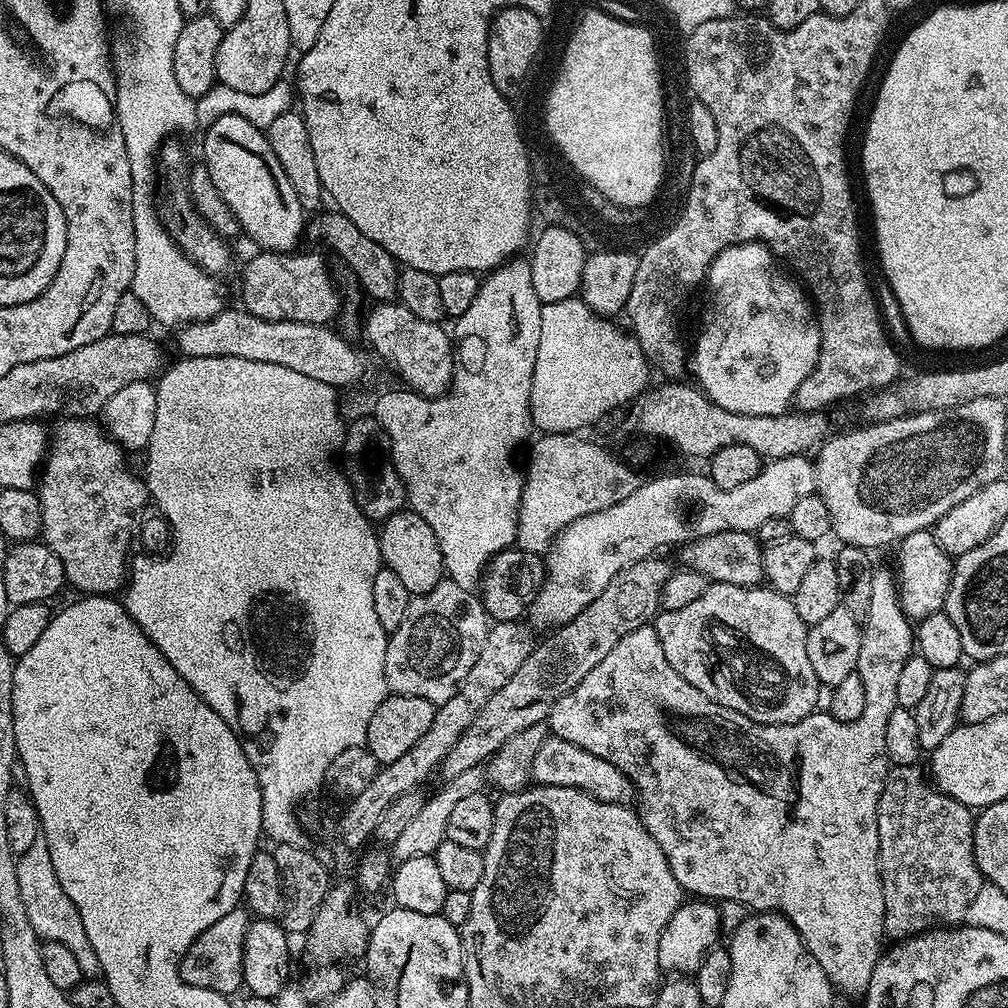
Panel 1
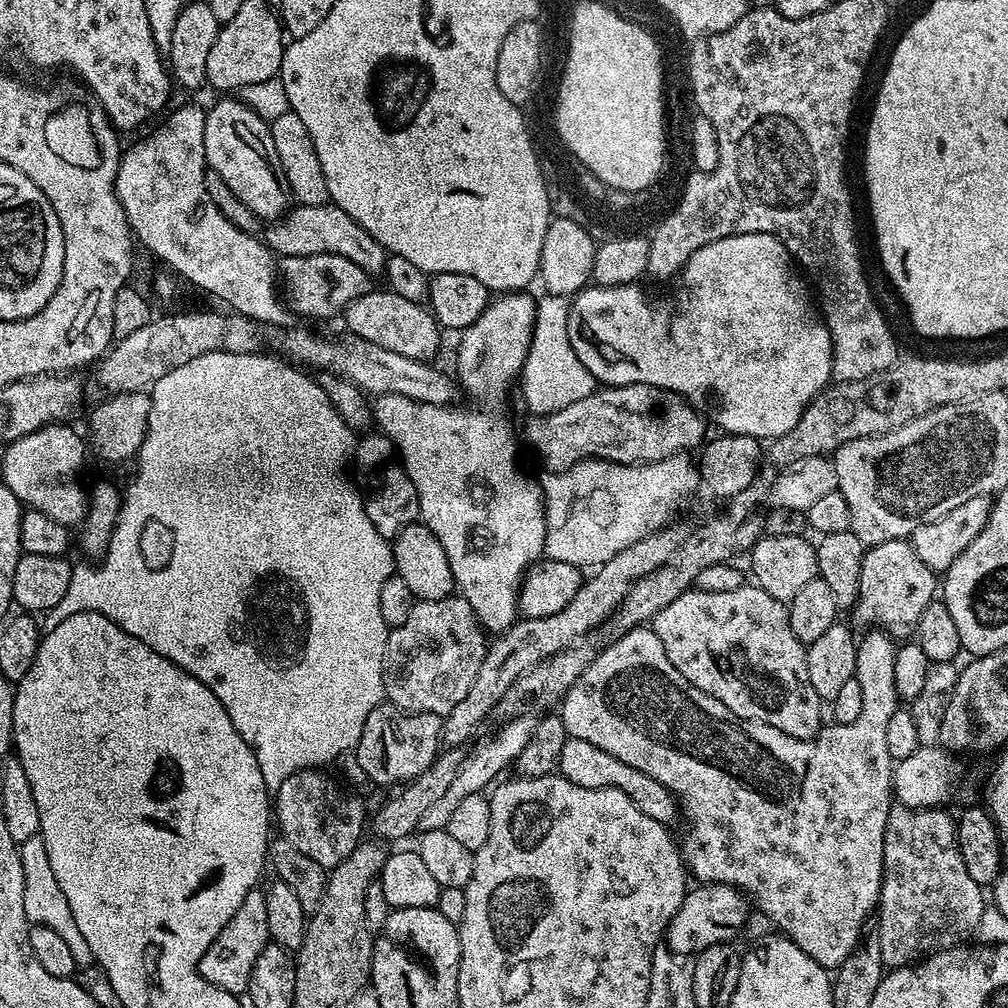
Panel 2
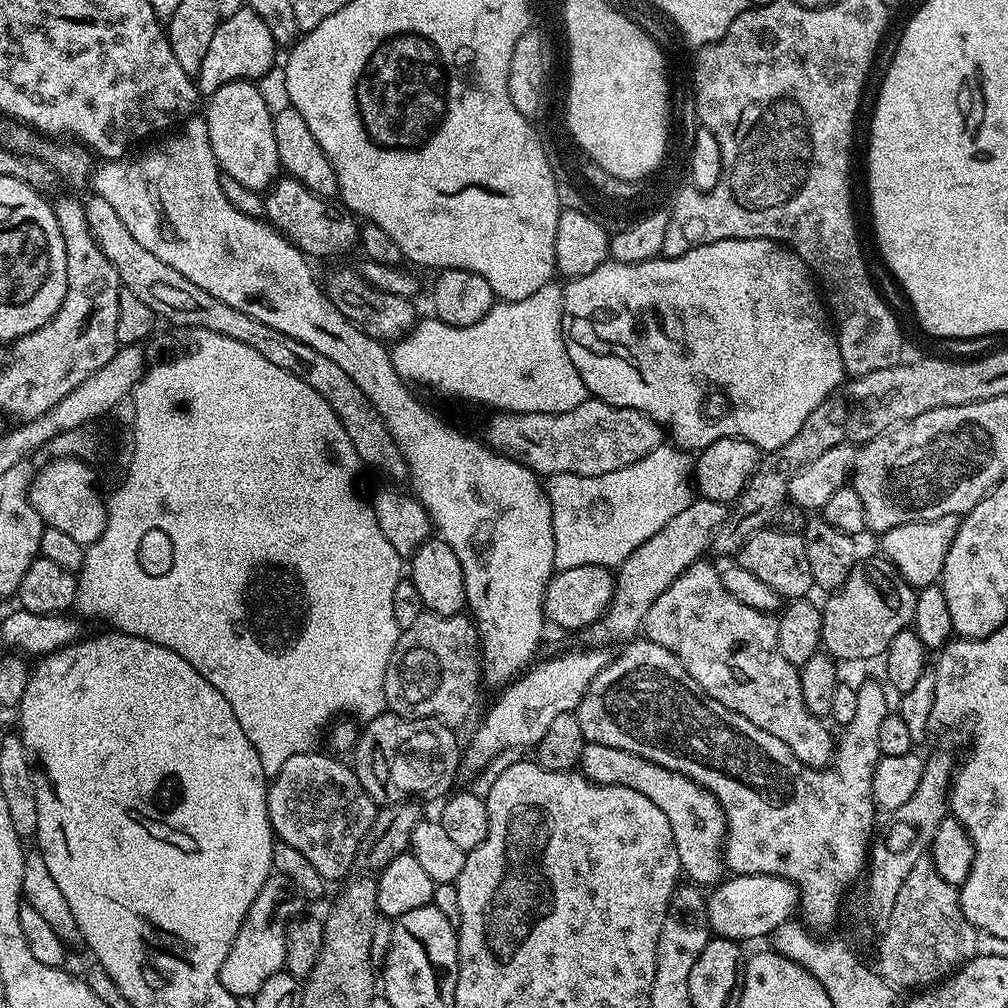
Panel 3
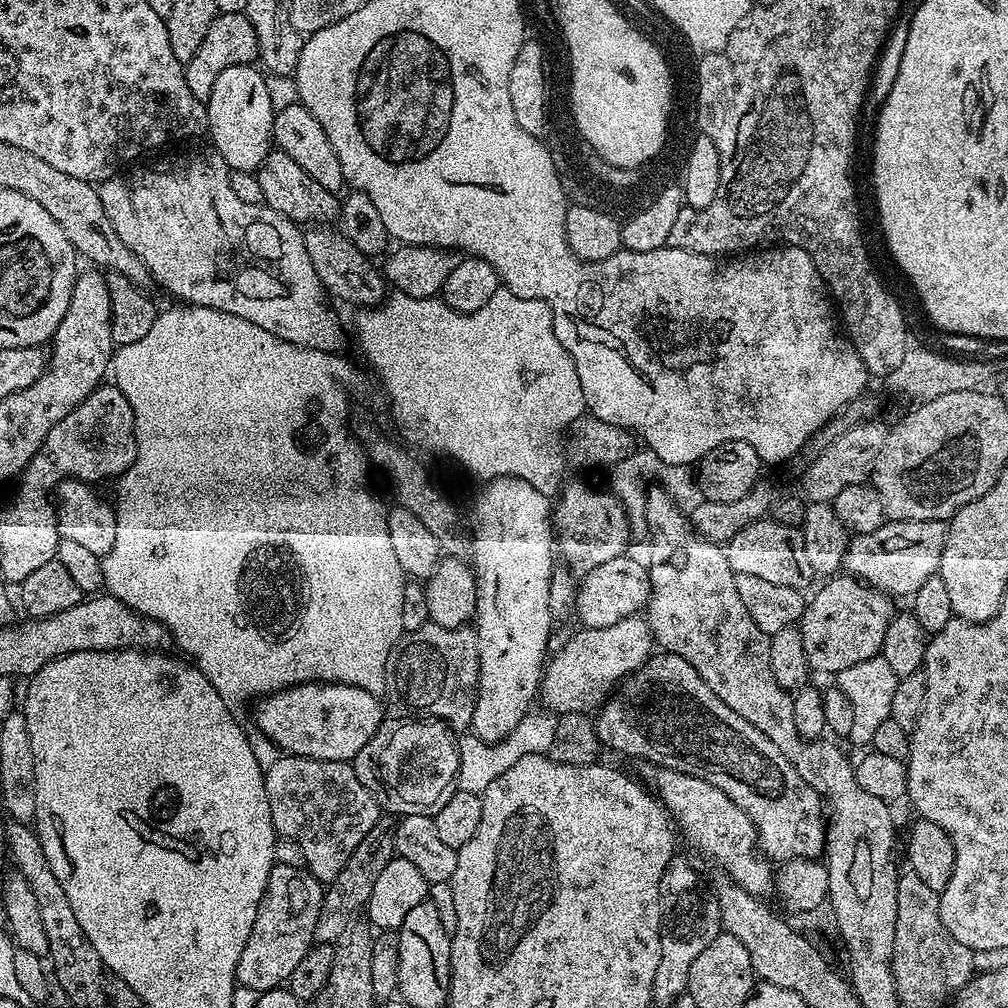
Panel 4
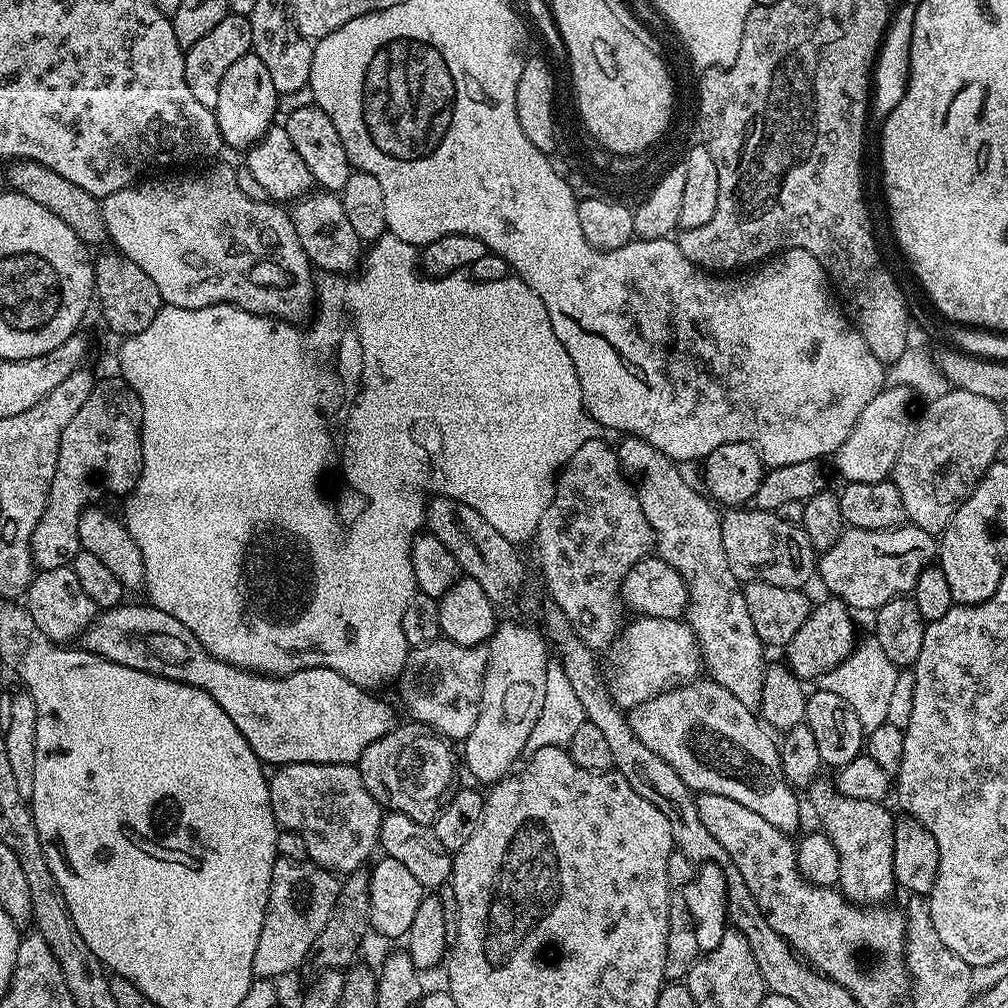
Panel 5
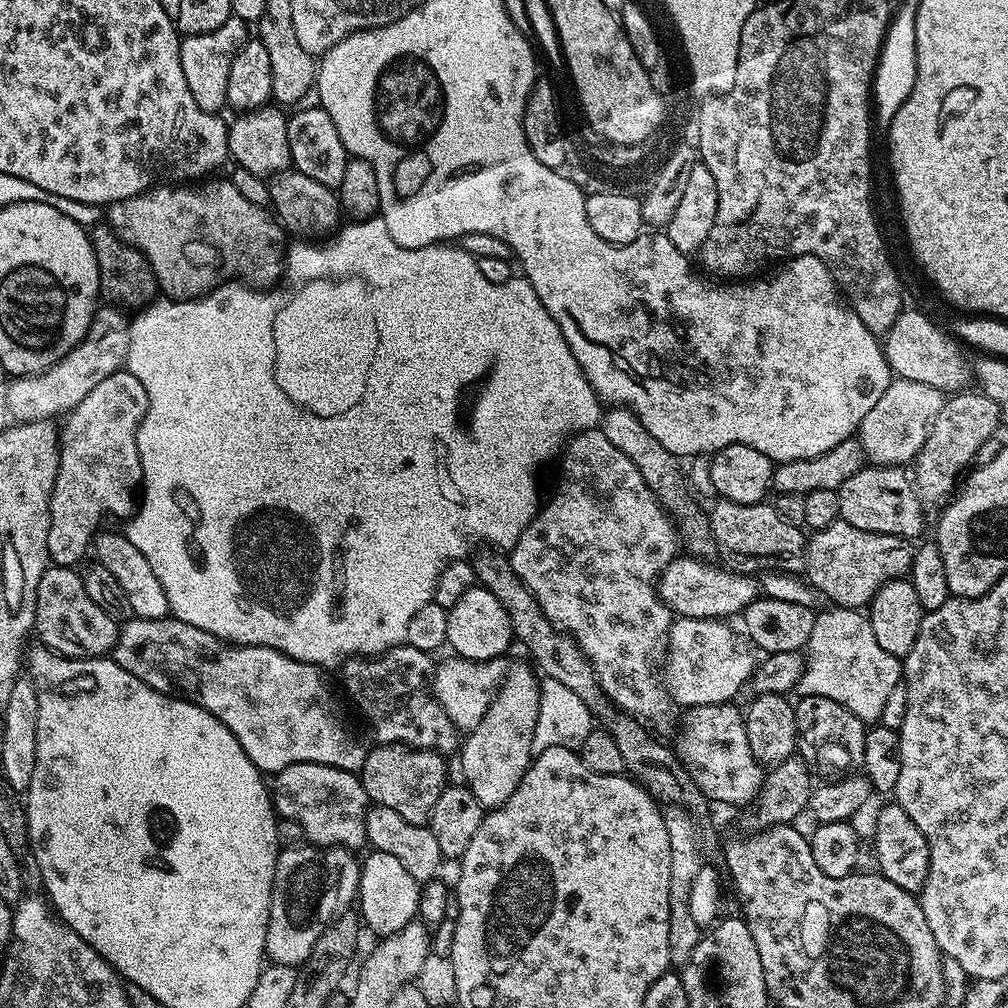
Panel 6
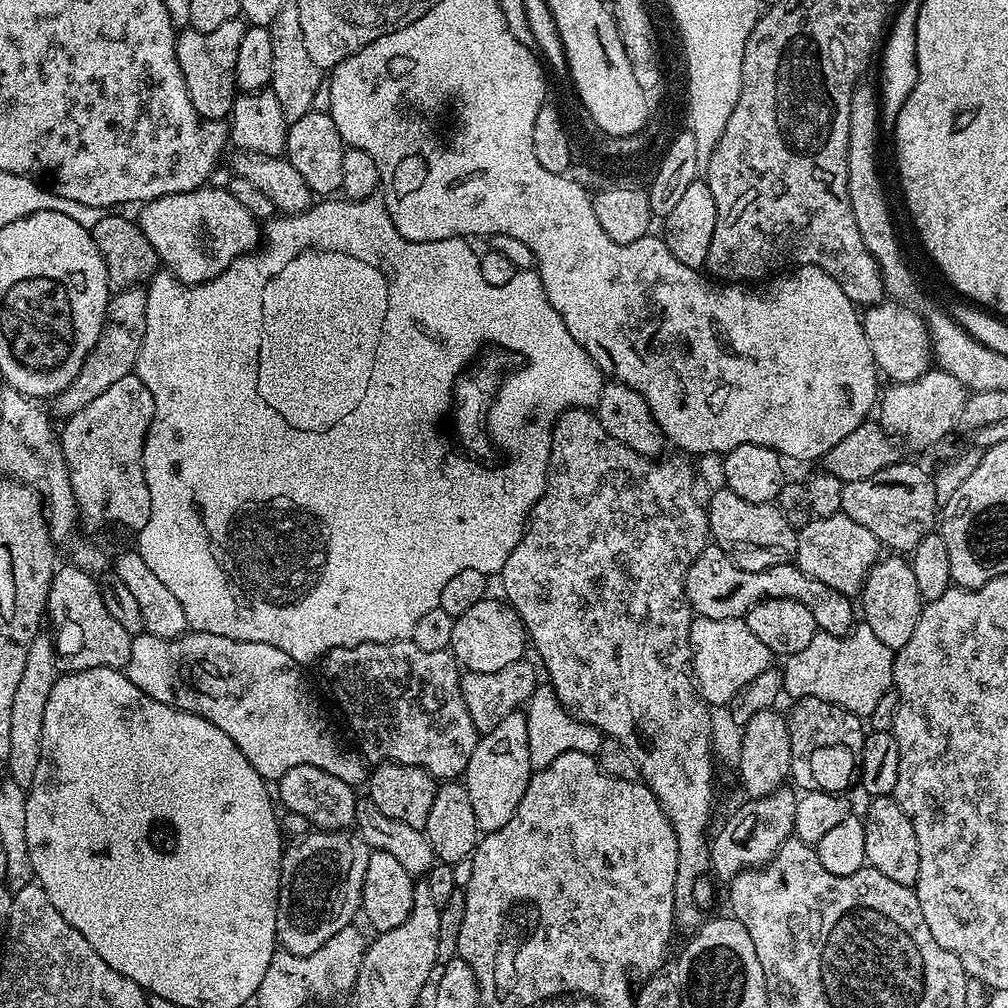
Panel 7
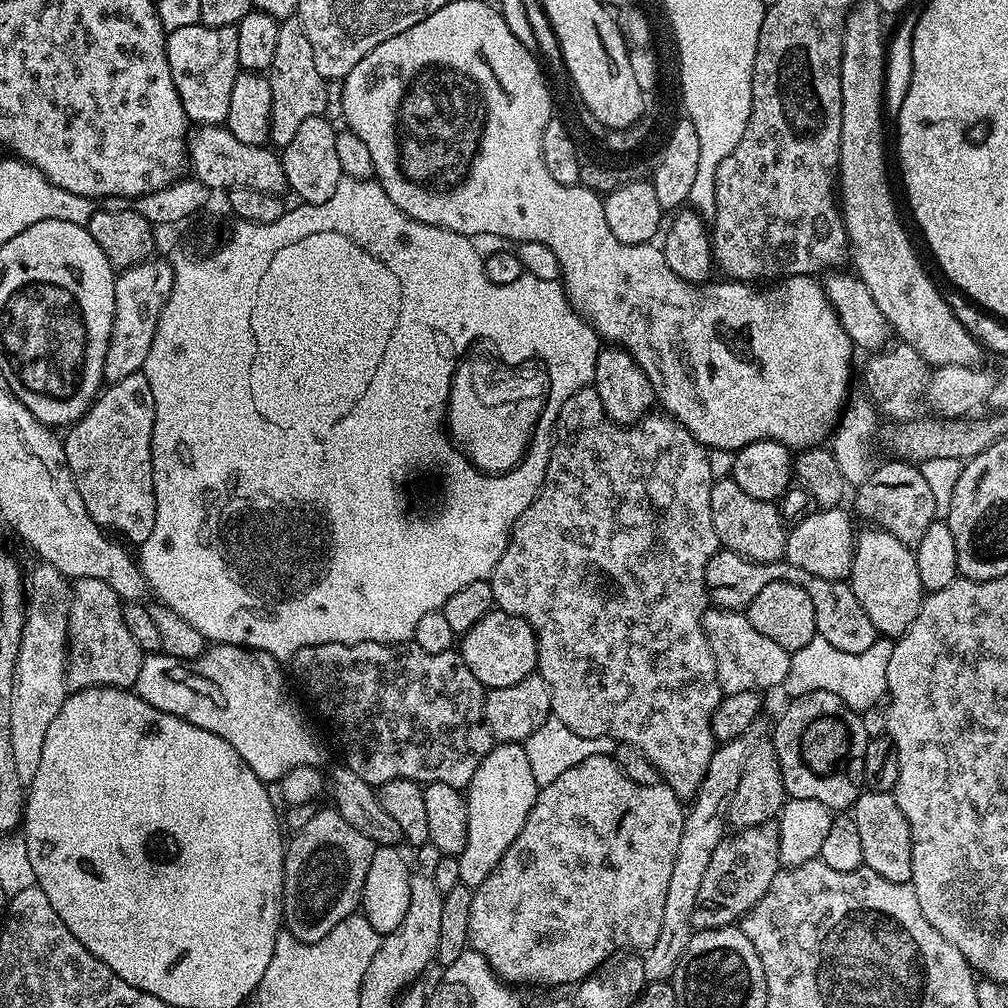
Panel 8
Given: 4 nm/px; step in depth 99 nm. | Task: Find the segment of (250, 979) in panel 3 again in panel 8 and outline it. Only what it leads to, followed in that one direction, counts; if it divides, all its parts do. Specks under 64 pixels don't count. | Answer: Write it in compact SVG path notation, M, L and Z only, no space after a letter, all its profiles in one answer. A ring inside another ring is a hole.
M321 807L310 818L307 826L295 833L287 841L284 850L284 918L283 927L294 938L302 942L318 942L318 938L326 938L338 922L353 915L357 911L362 894L362 886L366 882L366 870L370 870L370 858L374 847L370 838L362 834L362 830L354 830L346 818L336 811L335 807Z

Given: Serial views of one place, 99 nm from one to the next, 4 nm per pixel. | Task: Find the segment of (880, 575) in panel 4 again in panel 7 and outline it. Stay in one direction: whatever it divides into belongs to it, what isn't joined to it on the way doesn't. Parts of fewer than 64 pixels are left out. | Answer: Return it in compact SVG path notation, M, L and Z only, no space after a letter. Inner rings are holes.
M843 514L813 518L796 533L796 567L810 574L810 578L826 582L830 590L838 590L849 598L855 597L863 589L864 579L881 556L882 546L878 538L874 538L870 530L858 526L854 518Z

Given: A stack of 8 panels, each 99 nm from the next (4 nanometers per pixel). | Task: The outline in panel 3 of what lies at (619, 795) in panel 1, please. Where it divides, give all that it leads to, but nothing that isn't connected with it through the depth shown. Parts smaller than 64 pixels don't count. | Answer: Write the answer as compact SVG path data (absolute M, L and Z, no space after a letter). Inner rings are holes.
M585 743L578 765L580 775L590 782L610 786L626 786L630 790L638 790L638 794L650 798L666 818L670 818L670 831L674 834L674 846L678 846L678 858L683 875L697 886L715 886L725 879L724 838L728 830L728 822L724 819L722 806L698 782L678 774L674 770L666 770L638 754L630 754L630 750L618 750L614 746Z

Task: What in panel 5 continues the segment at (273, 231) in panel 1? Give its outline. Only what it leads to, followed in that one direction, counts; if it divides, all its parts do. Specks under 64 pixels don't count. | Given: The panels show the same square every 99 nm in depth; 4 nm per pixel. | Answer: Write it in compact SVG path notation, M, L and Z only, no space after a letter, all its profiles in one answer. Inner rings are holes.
M253 51L238 58L238 62L234 62L234 66L230 66L230 70L226 70L226 74L222 74L222 82L218 86L218 106L214 111L221 141L227 147L229 144L230 147L241 148L241 150L247 150L257 144L266 135L269 128L273 127L275 120L272 119L277 119L277 97L274 81L270 79L270 73L266 71L262 58L258 58Z

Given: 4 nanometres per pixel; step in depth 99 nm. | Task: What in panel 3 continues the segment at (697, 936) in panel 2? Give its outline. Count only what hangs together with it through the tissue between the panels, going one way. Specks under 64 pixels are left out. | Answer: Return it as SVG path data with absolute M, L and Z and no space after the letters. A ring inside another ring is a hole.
M729 875L707 893L708 927L721 940L756 940L767 937L779 923L797 915L800 894L785 876Z

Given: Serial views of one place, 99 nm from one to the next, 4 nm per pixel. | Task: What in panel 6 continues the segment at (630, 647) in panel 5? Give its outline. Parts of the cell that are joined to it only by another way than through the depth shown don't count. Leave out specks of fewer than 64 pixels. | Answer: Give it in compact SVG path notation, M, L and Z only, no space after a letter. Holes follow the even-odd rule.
M685 616L673 619L666 645L666 687L677 705L693 708L727 704L735 701L740 687L751 681L758 667L757 653L750 647L749 641L728 624L731 623L723 619L703 620Z

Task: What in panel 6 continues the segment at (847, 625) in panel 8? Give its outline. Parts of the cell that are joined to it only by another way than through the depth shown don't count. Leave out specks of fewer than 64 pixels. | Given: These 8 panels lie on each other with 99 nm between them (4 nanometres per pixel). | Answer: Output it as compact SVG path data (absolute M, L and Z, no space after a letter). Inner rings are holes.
M691 554L677 555L664 568L658 581L658 591L664 604L677 617L702 618L703 620L718 620L732 618L735 614L743 613L750 602L759 596L779 598L781 602L798 602L798 606L815 609L818 593L807 579L790 572L762 572L759 574L745 574L733 572L719 563L713 564L707 559Z

